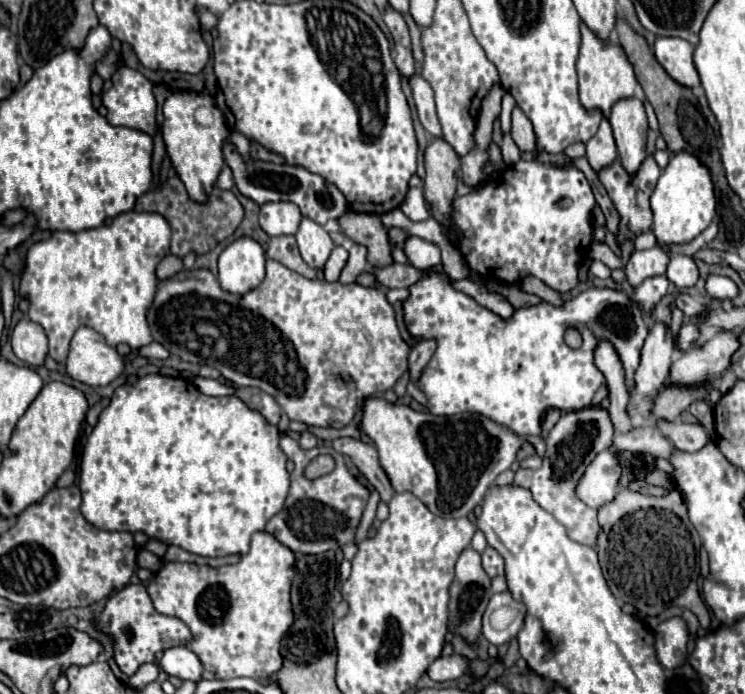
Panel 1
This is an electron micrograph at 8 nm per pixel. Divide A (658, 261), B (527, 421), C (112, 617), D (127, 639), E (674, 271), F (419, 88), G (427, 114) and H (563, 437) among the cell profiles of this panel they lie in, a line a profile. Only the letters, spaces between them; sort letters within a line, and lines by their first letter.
A
B
C D
E
F G
H

